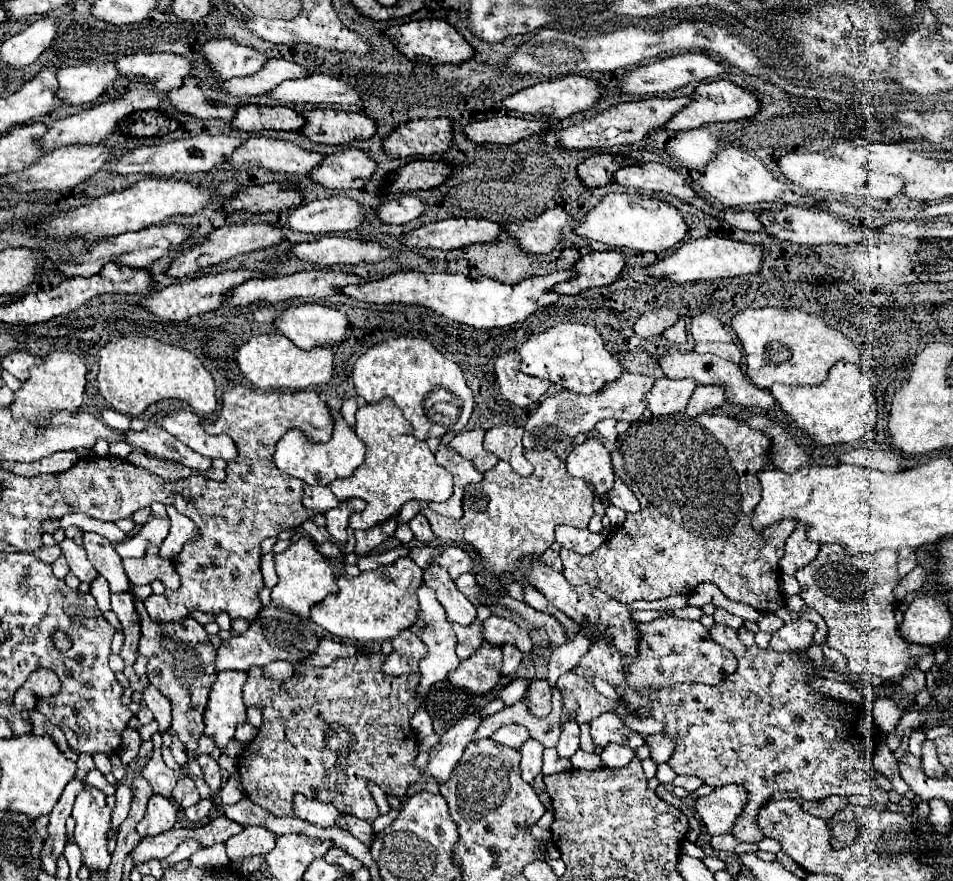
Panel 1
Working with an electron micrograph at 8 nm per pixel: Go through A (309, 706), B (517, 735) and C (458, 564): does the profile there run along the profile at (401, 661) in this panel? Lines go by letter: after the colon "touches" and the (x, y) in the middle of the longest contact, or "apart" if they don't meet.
A: touches (394, 674)
B: apart
C: apart

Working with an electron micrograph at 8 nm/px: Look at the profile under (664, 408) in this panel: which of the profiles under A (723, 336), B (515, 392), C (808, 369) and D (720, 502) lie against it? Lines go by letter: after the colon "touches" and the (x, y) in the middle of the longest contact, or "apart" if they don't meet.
A: apart
B: apart
C: apart
D: touches (667, 414)

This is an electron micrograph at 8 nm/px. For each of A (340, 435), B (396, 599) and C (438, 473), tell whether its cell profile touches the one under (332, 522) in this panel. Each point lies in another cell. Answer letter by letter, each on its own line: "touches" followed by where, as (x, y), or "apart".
A: apart
B: apart
C: touches (356, 512)

